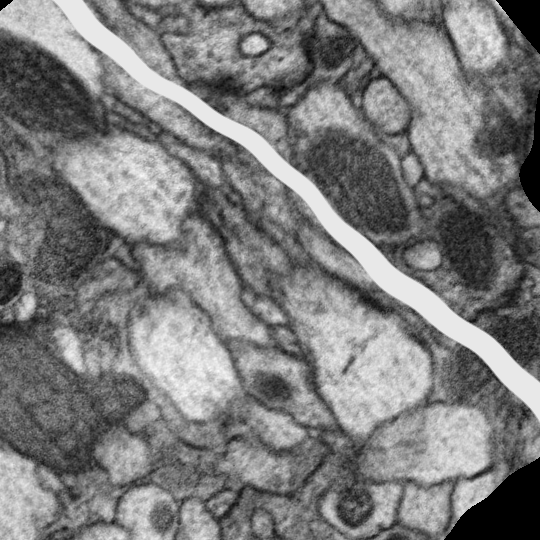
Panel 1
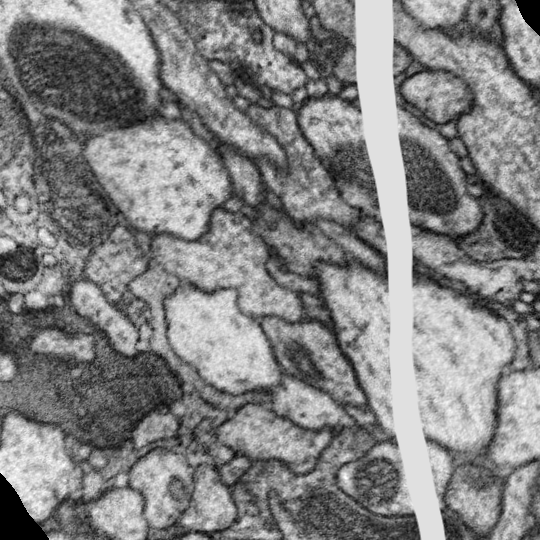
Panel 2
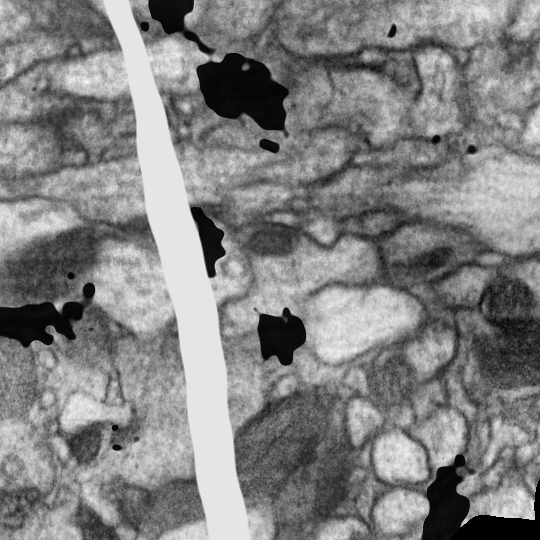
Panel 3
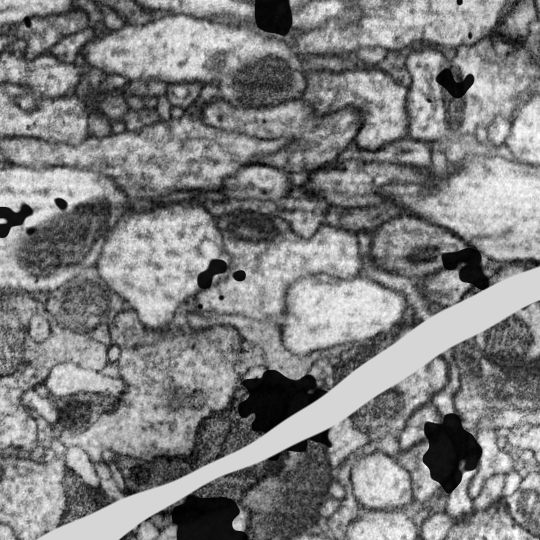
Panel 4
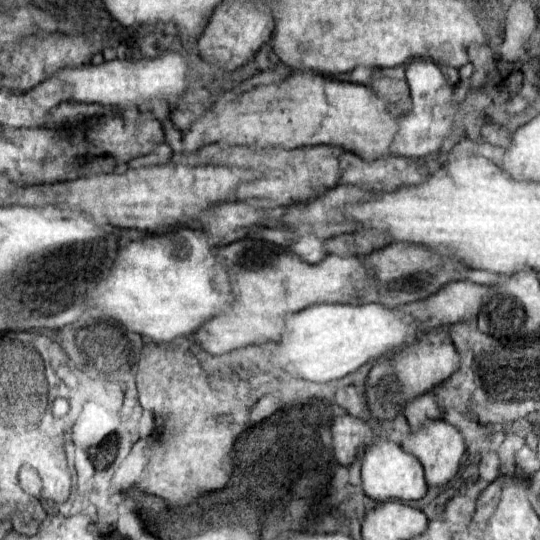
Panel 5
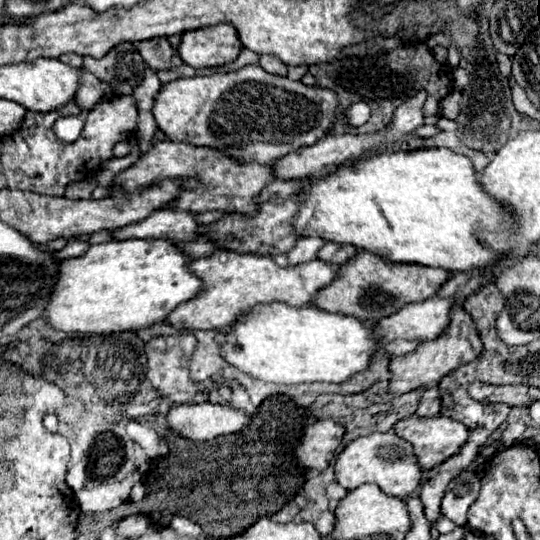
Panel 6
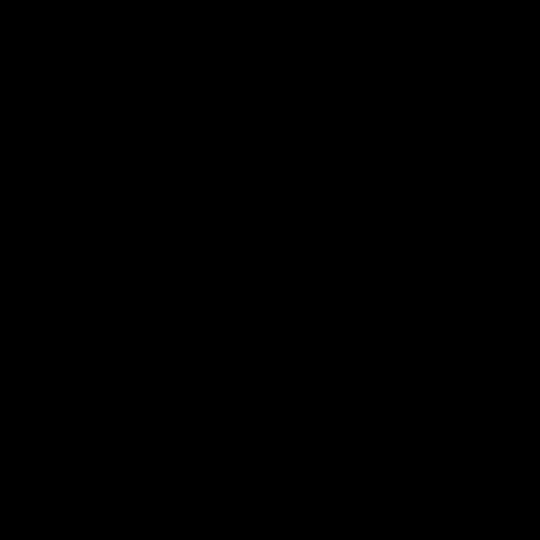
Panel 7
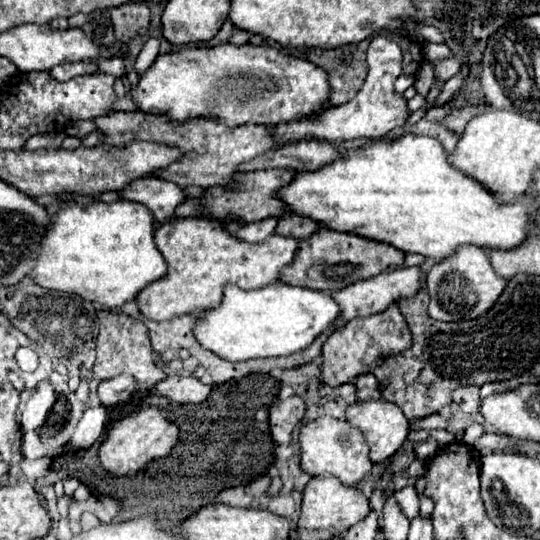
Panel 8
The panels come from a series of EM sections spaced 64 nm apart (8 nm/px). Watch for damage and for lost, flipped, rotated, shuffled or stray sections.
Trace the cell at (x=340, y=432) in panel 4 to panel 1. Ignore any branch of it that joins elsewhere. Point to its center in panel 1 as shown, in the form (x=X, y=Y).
(x=123, y=456)

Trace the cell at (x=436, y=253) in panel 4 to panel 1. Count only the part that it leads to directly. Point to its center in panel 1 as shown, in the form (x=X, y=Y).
(x=278, y=381)

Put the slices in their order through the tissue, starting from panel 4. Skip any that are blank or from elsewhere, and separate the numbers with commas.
4, 3, 5, 8, 2, 6, 1

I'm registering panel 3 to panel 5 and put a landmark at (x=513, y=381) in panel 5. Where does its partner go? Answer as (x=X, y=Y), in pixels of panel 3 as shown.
(x=512, y=365)

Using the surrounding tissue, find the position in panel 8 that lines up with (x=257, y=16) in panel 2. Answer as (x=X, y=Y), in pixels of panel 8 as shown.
(x=26, y=76)

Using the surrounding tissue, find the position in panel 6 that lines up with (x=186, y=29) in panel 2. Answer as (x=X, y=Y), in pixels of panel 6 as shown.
(x=21, y=192)

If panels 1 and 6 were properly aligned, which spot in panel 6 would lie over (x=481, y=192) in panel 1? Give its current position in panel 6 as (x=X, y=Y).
(x=331, y=37)

